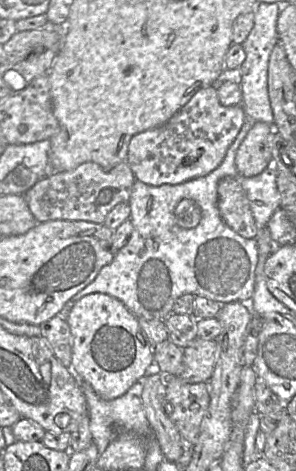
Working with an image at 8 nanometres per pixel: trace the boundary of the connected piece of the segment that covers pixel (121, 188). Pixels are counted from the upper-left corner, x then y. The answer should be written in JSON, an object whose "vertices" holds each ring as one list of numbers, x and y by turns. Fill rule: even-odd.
{"vertices":[[126,160,109,171,94,162,84,162,70,171,49,173,23,196,37,223,82,220,102,224,113,207,119,203,128,203,135,180]]}

